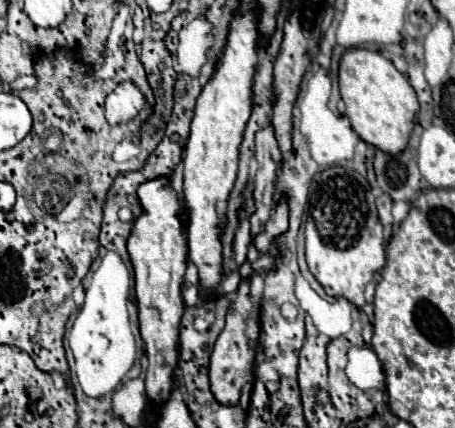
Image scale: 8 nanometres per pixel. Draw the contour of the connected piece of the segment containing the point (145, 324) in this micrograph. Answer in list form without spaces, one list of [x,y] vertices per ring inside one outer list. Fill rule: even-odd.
[[[172,174],[156,176],[152,180],[142,182],[138,186],[138,200],[142,206],[142,214],[132,224],[132,232],[128,238],[128,254],[134,268],[140,332],[150,362],[146,372],[146,396],[148,402],[164,402],[172,390],[172,374],[176,366],[176,334],[184,312],[182,280],[188,260],[188,222],[182,218],[184,200],[172,186]]]

